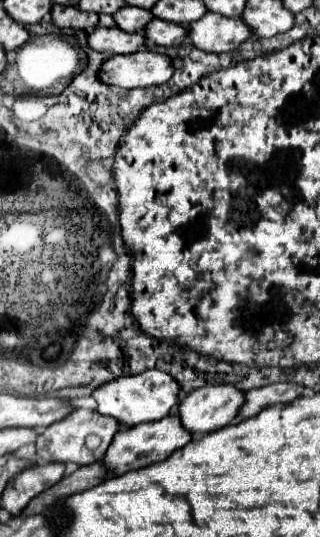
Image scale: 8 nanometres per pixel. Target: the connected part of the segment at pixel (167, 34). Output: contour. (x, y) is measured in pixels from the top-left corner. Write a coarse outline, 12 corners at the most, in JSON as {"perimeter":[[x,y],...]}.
{"perimeter":[[146,23],[144,37],[162,47],[180,45],[186,35],[182,25]]}

